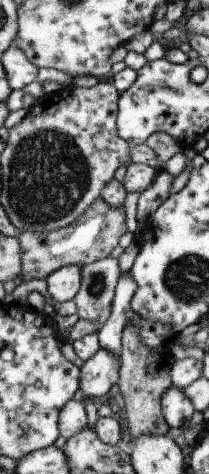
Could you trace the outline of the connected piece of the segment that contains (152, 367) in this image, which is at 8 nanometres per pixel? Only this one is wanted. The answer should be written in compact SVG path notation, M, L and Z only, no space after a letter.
M125 323L118 354L116 387L124 400L125 420L131 440L140 434L167 434L168 424L160 411L160 398L172 384L168 371L171 363L171 354L161 347L148 347L140 337L140 328L135 323Z

